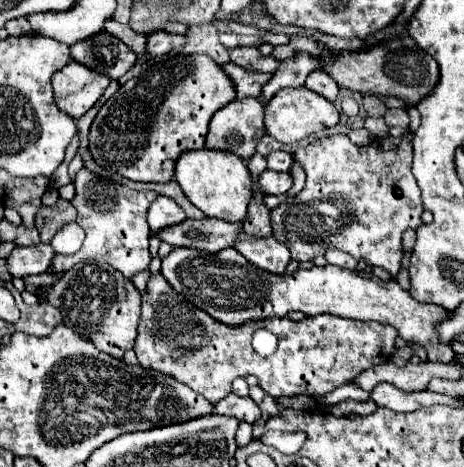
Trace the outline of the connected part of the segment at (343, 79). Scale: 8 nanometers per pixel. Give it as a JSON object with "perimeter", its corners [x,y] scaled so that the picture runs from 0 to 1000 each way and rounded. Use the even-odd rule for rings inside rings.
{"perimeter":[[[871,73],[866,81],[836,86],[832,103],[806,99],[806,103],[776,107],[776,111],[746,111],[746,107],[724,111],[724,107],[711,107],[698,94],[681,90],[677,81],[629,77],[621,94],[591,99],[586,124],[608,133],[616,124],[629,124],[642,111],[668,111],[677,120],[690,120],[698,154],[707,154],[733,188],[750,188],[750,193],[763,193],[776,201],[858,206],[858,210],[871,210],[879,223],[892,223],[892,218],[901,218],[901,210],[918,206],[944,176],[944,137],[935,137],[935,124],[918,120],[918,111],[909,111],[892,94],[892,81],[879,73]],[[828,120],[832,120],[832,158],[828,158]]]}

